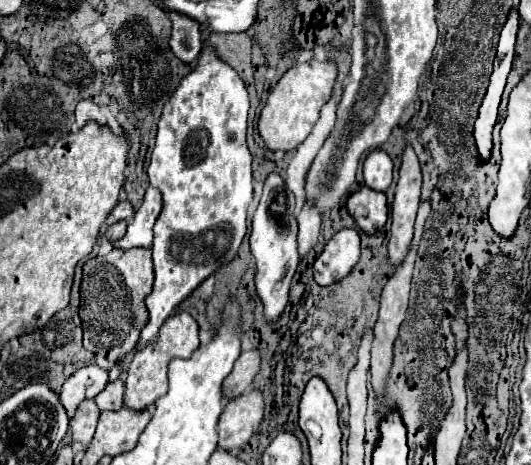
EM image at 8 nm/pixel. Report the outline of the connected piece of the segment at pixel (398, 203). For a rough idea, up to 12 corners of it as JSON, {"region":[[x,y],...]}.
{"region":[[407,143],[391,205],[389,263],[399,265],[413,235],[421,169]]}

